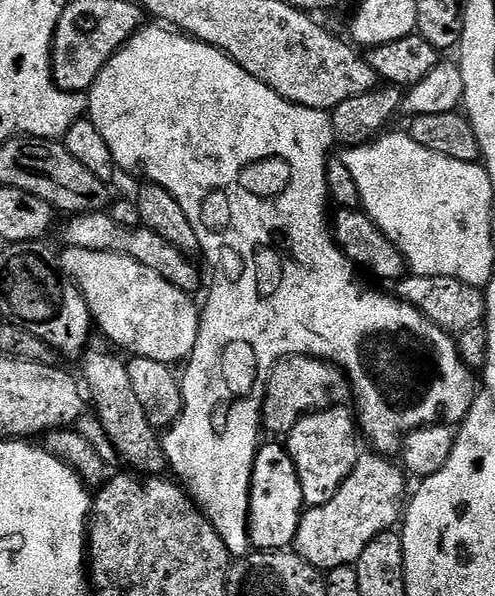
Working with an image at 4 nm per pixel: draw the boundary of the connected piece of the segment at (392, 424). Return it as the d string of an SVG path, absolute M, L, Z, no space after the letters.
M147 25L136 31L103 66L87 95L87 111L90 121L105 139L105 144L108 145L116 168L120 172L143 171L144 180L163 187L176 198L177 204L181 205L189 225L196 233L198 250L203 251L204 257L211 262L211 267L215 270L215 280L212 281L211 292L207 295L207 304L202 304L201 307L197 345L190 359L186 360L182 368L183 373L181 371L182 411L162 432L161 455L167 458L167 463L171 466L170 474L194 499L196 507L211 522L213 529L217 529L221 541L225 541L225 549L232 557L242 557L248 554L251 547L249 501L255 454L261 446L259 435L261 436L265 384L272 367L279 360L286 359L288 355L314 355L317 359L328 360L336 367L340 367L347 376L349 395L353 403L355 399L355 411L359 414L359 423L363 426L364 433L371 435L378 429L379 423L388 423L388 427L383 427L379 431L379 443L383 447L398 448L405 433L415 430L416 427L435 425L440 420L451 421L447 419L461 421L471 407L477 383L476 380L475 383L471 380L470 369L462 363L464 360L461 358L456 340L442 327L438 327L436 323L423 316L412 303L405 303L398 297L390 299L379 291L362 291L359 288L359 279L355 276L356 264L347 258L343 248L335 242L332 228L329 226L329 211L327 215L327 150L330 149L331 143L333 144L330 114L291 103L273 89L269 89L269 85L257 81L257 77L247 74L247 70L234 63L225 52L186 34L176 33L166 26L155 26L159 27Z

